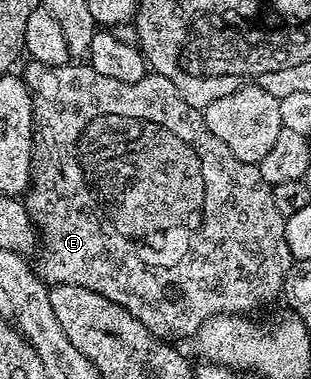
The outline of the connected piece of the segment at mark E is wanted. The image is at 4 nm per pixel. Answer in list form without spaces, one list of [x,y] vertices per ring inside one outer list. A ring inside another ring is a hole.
[[[30,61],[27,66],[24,80],[34,104],[34,164],[30,166],[30,188],[24,194],[24,204],[41,237],[42,258],[36,261],[39,281],[45,281],[50,287],[88,287],[88,291],[96,291],[96,295],[104,295],[104,299],[112,299],[112,303],[124,307],[128,315],[148,327],[153,337],[163,339],[193,338],[198,328],[216,315],[250,315],[253,309],[279,300],[292,258],[288,239],[284,239],[286,218],[276,211],[276,203],[272,203],[272,186],[260,175],[257,165],[236,159],[236,155],[208,131],[205,116],[191,107],[168,79],[150,71],[136,83],[120,83],[120,79],[108,79],[108,75],[100,75],[100,71],[82,63],[48,67],[39,61]]]

